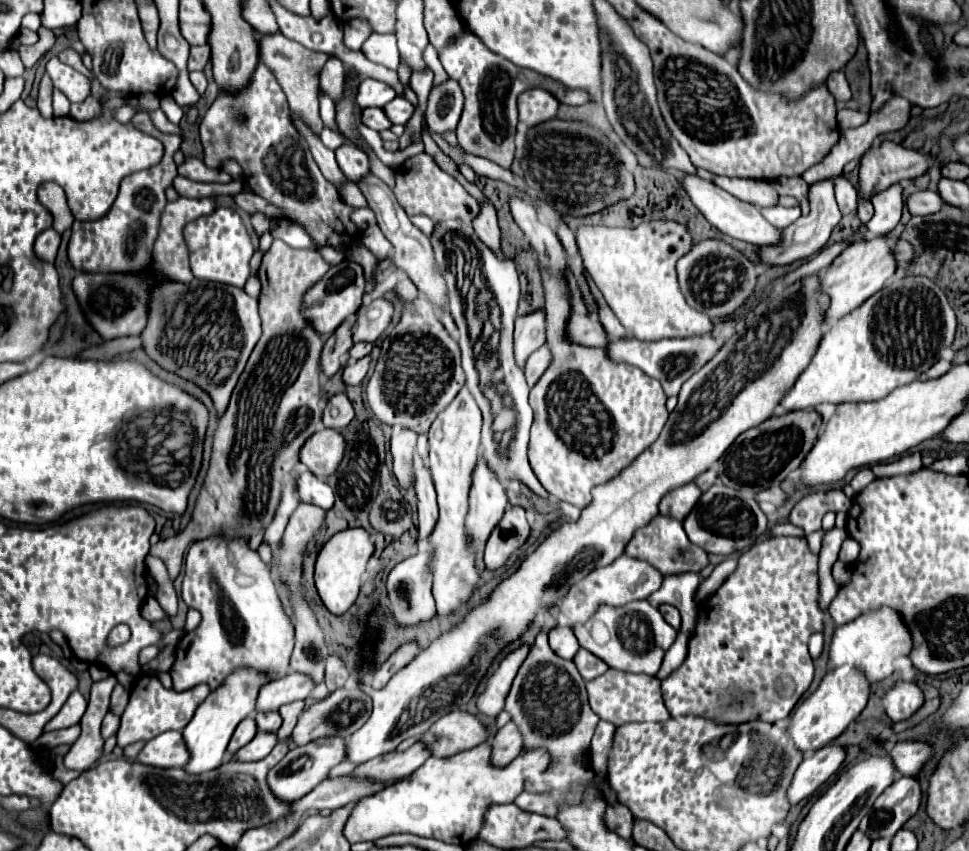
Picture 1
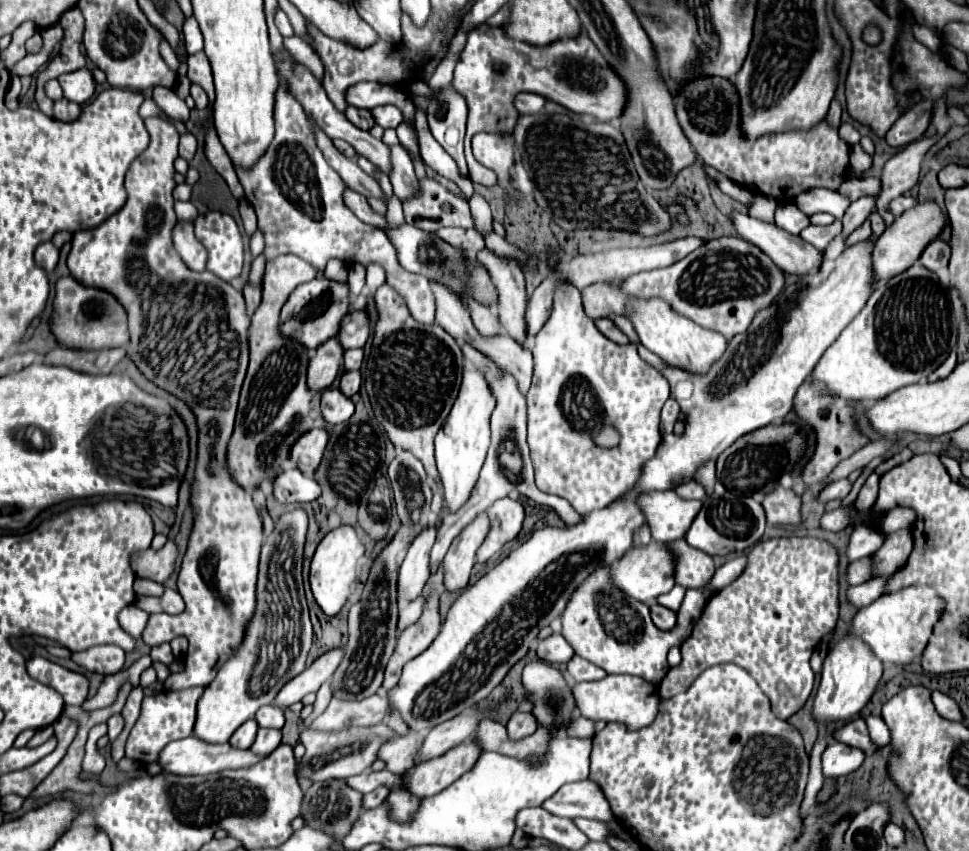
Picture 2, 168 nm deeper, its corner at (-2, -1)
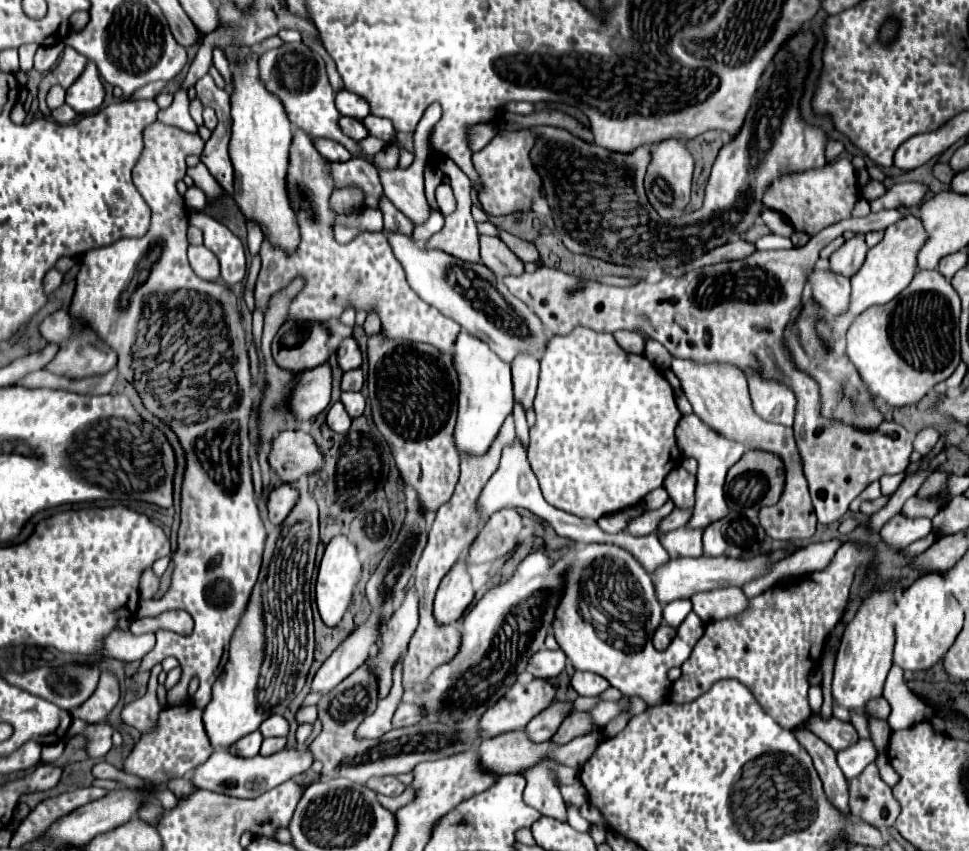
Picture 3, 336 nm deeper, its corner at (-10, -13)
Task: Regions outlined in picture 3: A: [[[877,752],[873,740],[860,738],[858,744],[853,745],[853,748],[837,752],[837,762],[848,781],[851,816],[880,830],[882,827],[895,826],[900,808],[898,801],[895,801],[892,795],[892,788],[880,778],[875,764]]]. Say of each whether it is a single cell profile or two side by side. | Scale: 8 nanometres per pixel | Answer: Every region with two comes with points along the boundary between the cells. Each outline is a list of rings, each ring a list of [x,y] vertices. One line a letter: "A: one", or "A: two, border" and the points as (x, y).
A: two, border (874, 762), (872, 761), (859, 775), (848, 782)

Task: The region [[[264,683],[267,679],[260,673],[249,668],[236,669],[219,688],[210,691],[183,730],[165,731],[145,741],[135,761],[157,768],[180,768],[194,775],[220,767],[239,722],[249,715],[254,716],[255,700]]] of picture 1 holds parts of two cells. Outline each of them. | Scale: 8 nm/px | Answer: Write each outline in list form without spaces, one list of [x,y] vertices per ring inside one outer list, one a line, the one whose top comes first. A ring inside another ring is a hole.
[[[239,668],[227,676],[219,688],[210,691],[206,700],[199,704],[192,720],[181,730],[189,753],[188,763],[183,767],[185,771],[198,775],[222,765],[225,761],[228,743],[239,722],[249,715],[254,716],[255,700],[264,683],[267,683],[264,675],[249,668]]]
[[[165,731],[145,741],[135,761],[157,768],[183,769],[189,753],[181,731]]]

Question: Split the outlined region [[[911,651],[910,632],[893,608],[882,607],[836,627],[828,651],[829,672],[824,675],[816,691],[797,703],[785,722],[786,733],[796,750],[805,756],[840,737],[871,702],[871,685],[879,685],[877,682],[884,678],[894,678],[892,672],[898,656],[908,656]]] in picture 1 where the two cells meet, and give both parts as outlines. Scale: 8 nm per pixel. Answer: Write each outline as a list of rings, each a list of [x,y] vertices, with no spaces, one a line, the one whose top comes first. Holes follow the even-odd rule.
[[[882,607],[835,628],[829,645],[827,666],[829,671],[846,668],[859,670],[866,681],[875,686],[884,678],[894,678],[892,672],[898,656],[908,656],[911,651],[912,638],[902,618],[893,608]]]
[[[846,668],[829,671],[820,681],[818,689],[804,701],[797,703],[793,713],[786,720],[785,730],[792,745],[805,756],[819,751],[834,738],[840,737],[851,723],[857,721],[867,703],[871,702],[870,687],[870,683],[859,670]]]

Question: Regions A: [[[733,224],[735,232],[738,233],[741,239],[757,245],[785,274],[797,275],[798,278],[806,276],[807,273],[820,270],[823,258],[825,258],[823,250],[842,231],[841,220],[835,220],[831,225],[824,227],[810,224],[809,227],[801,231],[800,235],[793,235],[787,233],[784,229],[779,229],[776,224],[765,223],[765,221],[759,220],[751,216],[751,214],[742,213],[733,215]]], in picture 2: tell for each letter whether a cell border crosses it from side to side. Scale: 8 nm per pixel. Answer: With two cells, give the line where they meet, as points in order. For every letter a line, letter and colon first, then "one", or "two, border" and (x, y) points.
A: two, border (800, 235), (807, 242), (822, 251)

